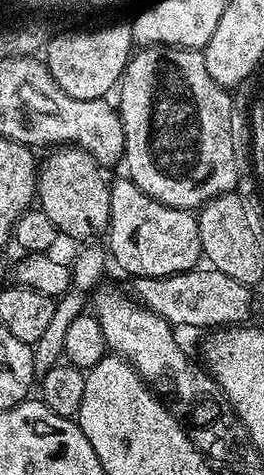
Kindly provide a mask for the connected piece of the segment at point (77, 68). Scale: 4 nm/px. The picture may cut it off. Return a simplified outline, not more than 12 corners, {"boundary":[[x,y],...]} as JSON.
{"boundary":[[128,21],[58,37],[47,69],[67,96],[114,93],[135,50]]}

